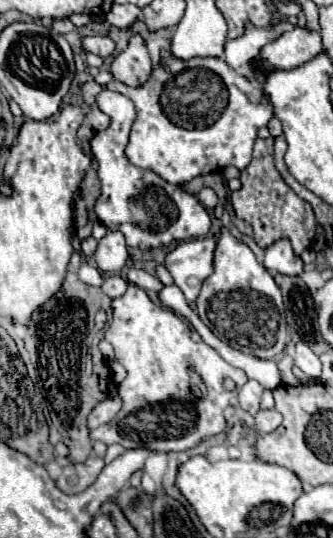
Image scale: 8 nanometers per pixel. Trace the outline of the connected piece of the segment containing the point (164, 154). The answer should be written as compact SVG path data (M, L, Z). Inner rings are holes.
M161 49L161 63L143 85L129 87L121 81L111 81L107 89L129 95L137 109L137 119L125 147L127 159L141 169L155 169L155 173L173 185L183 185L199 175L209 175L229 165L245 169L251 163L257 131L273 117L271 105L263 101L259 83L237 73L219 57L193 57L183 61L173 57L167 49ZM217 81L221 81L229 93L227 107L221 111L219 119Z

